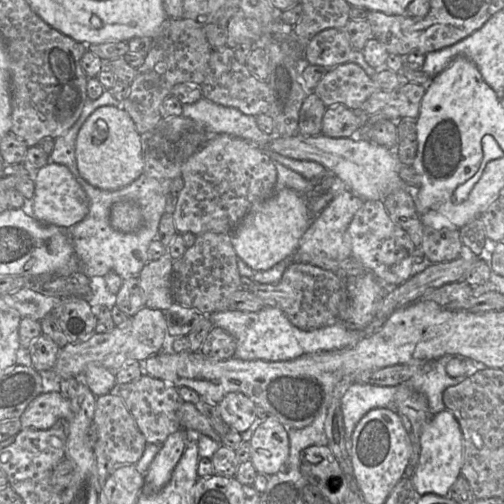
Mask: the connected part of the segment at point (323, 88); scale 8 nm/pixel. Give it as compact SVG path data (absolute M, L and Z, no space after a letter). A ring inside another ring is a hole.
M347 62L328 69L313 90L326 107L344 105L353 111L359 111L362 104L376 91L379 91L379 88L375 82L358 64L353 62Z

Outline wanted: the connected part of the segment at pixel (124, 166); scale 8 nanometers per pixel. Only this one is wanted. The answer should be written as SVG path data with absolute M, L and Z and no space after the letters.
M105 105L84 122L76 138L76 161L80 176L92 186L106 191L122 189L144 172L145 138L136 129L127 111Z

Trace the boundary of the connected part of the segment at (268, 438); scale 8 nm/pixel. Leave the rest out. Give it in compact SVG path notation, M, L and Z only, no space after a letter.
M272 416L263 420L250 441L250 461L259 474L277 473L289 456L289 435L286 427Z

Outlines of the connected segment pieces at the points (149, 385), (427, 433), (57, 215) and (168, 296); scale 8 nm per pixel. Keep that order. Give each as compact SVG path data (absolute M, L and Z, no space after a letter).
M143 374L138 380L124 385L115 385L114 391L124 401L147 443L162 445L167 437L181 429L177 410L182 402L178 388L162 379Z
M443 410L433 415L420 434L420 457L412 483L419 495L435 494L447 497L450 487L461 475L463 464L463 438L454 415Z
M49 162L34 172L34 184L32 207L36 220L59 228L70 228L87 215L89 211L88 196L65 165Z
M169 255L148 261L137 276L145 307L166 311L175 302L171 292L172 264Z

